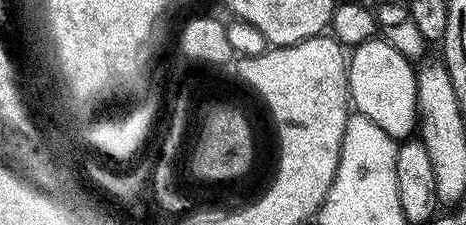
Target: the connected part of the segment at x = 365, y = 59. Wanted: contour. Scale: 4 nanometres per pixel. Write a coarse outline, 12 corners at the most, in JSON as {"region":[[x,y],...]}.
{"region":[[385,38],[348,56],[348,96],[395,141],[418,123],[416,68]]}

